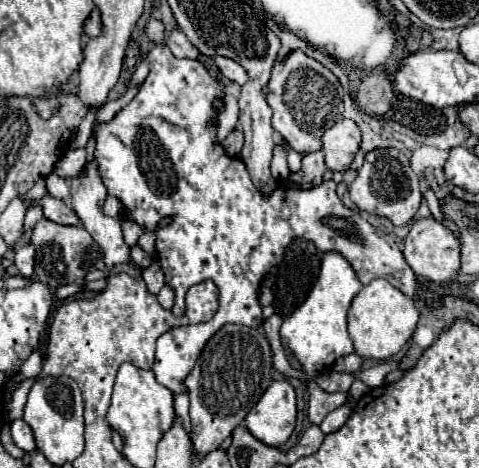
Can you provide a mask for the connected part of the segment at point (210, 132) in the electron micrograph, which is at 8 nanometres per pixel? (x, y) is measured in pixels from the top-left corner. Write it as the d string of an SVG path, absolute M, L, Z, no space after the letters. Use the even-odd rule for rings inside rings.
M156 43L146 53L146 61L150 71L134 99L124 109L120 109L108 123L94 125L94 157L98 161L98 173L106 185L108 195L114 195L122 201L124 209L130 215L128 219L134 219L144 229L156 231L158 259L166 273L168 285L176 293L176 305L172 307L172 313L176 317L184 315L184 297L188 287L208 279L214 281L214 285L218 287L218 311L210 321L202 325L172 327L158 337L156 361L152 369L160 385L172 389L174 393L184 393L184 379L194 369L194 363L198 361L198 355L202 353L208 339L222 325L240 323L254 329L262 325L264 317L262 305L258 301L260 281L270 271L270 267L278 265L284 259L284 253L294 239L312 241L322 253L340 253L352 265L362 285L368 285L372 279L382 277L410 299L426 299L422 283L418 281L410 265L404 261L404 255L398 249L396 241L388 233L372 227L366 219L360 217L360 213L344 207L344 203L336 195L334 181L324 181L314 189L282 189L284 185L280 185L268 197L264 197L254 187L244 163L224 153L224 149L216 143L216 131L206 123L210 117L216 115L212 101L214 97L224 97L224 87L220 87L218 81L210 77L210 73L198 59L178 59L170 53L166 45ZM164 215L172 215L174 221L166 227L158 227L158 221Z

